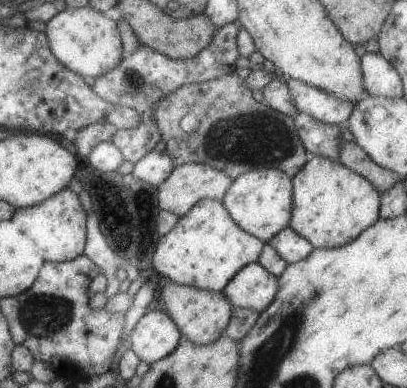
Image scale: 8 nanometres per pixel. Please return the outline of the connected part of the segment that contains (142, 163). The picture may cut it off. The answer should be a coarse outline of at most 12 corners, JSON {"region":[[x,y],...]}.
{"region":[[152,150],[136,162],[133,175],[158,187],[174,162],[166,151]]}

